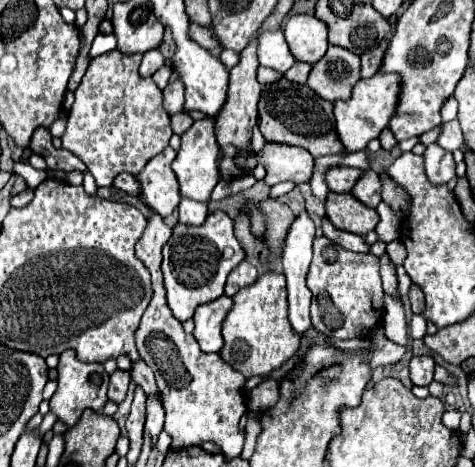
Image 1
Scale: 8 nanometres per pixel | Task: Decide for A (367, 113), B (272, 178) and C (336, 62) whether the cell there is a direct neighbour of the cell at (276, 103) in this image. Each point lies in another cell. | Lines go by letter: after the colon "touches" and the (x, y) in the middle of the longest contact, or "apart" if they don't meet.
A: touches (335, 128)
B: touches (292, 145)
C: touches (317, 93)

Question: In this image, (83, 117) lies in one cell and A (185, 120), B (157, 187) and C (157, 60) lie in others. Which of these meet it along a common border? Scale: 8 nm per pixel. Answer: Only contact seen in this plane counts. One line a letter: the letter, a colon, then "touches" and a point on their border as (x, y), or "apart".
A: touches (170, 125)
B: touches (152, 158)
C: touches (139, 67)

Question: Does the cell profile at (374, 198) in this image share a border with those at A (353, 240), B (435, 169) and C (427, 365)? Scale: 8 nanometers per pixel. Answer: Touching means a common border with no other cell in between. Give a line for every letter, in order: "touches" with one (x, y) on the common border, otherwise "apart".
A: apart
B: apart
C: apart

